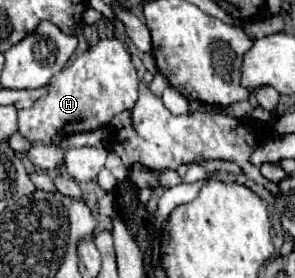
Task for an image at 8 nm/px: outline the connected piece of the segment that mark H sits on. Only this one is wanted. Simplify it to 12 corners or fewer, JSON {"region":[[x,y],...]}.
{"region":[[103,38],[19,110],[29,160],[65,164],[61,142],[137,102],[137,70]]}

